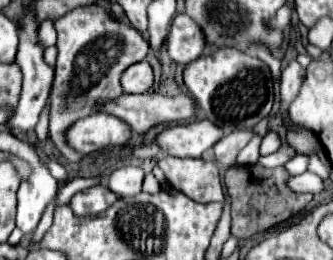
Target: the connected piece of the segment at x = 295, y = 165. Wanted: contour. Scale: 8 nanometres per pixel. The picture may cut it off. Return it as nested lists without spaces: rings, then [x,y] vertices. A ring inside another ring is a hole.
[[[297,155],[295,159],[291,159],[291,161],[285,165],[285,169],[287,169],[291,175],[301,175],[301,173],[307,171],[307,167],[309,167],[309,157],[305,157],[305,155]]]

